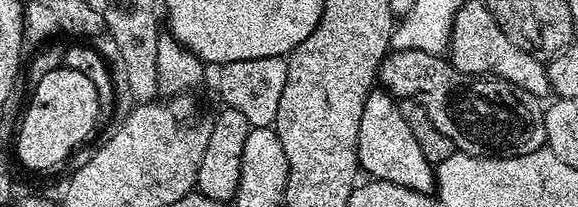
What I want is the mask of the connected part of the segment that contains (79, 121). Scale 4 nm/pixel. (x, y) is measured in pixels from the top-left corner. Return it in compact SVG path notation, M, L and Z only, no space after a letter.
M64 67L49 69L37 81L33 89L33 98L25 109L25 118L21 121L21 130L17 133L17 157L29 169L53 169L60 161L65 161L89 136L99 122L99 99L95 95L95 83L79 71Z

